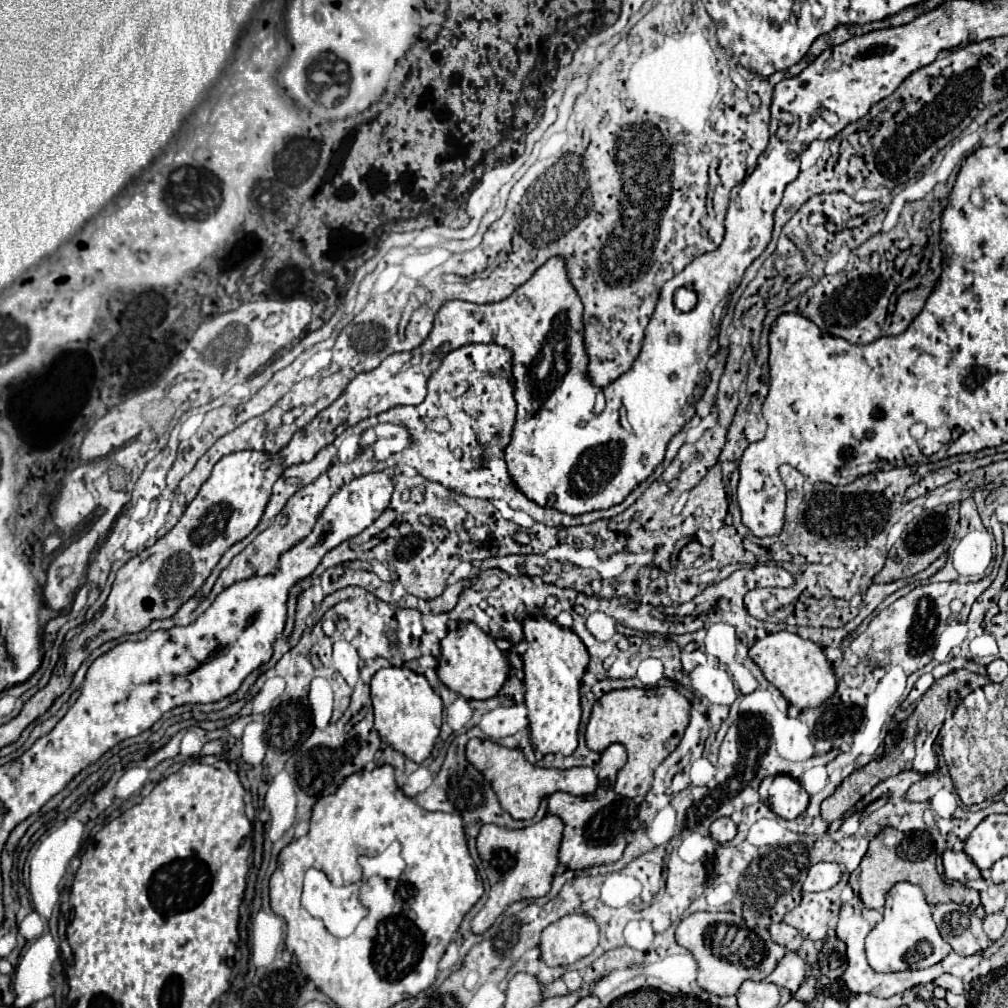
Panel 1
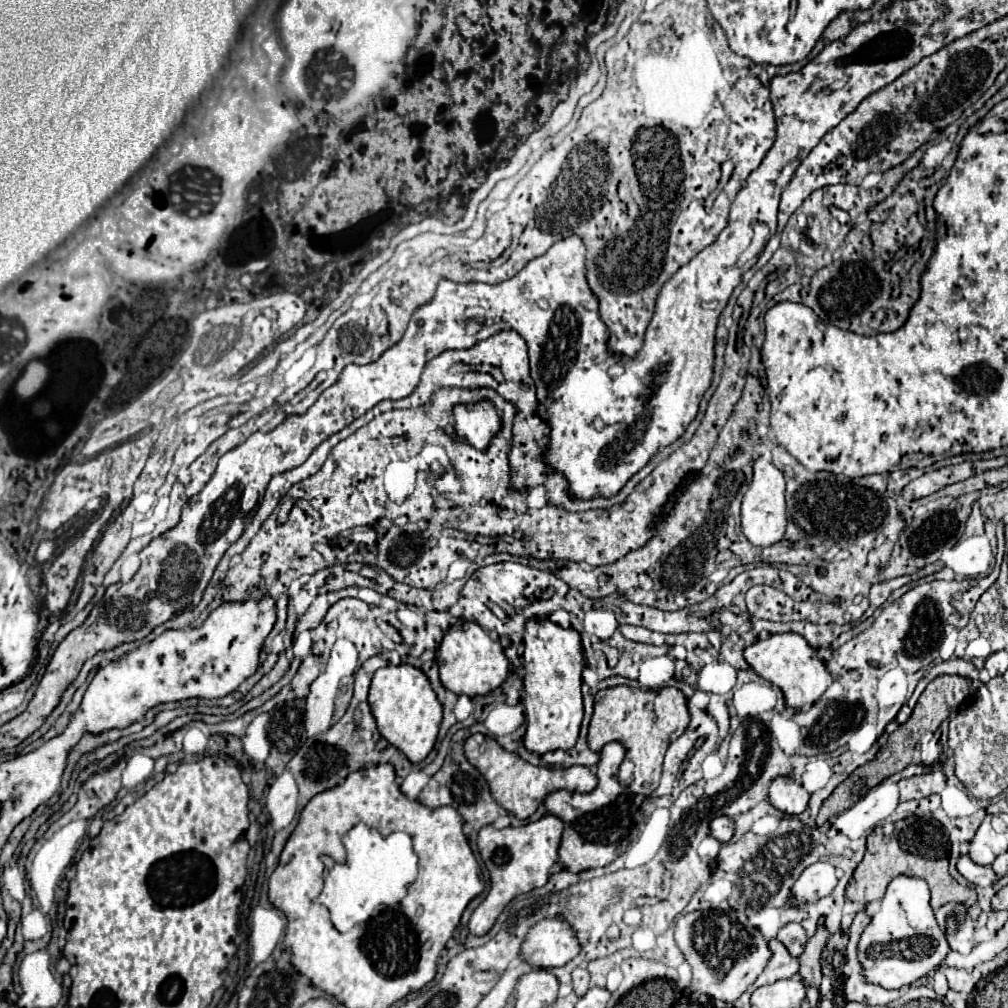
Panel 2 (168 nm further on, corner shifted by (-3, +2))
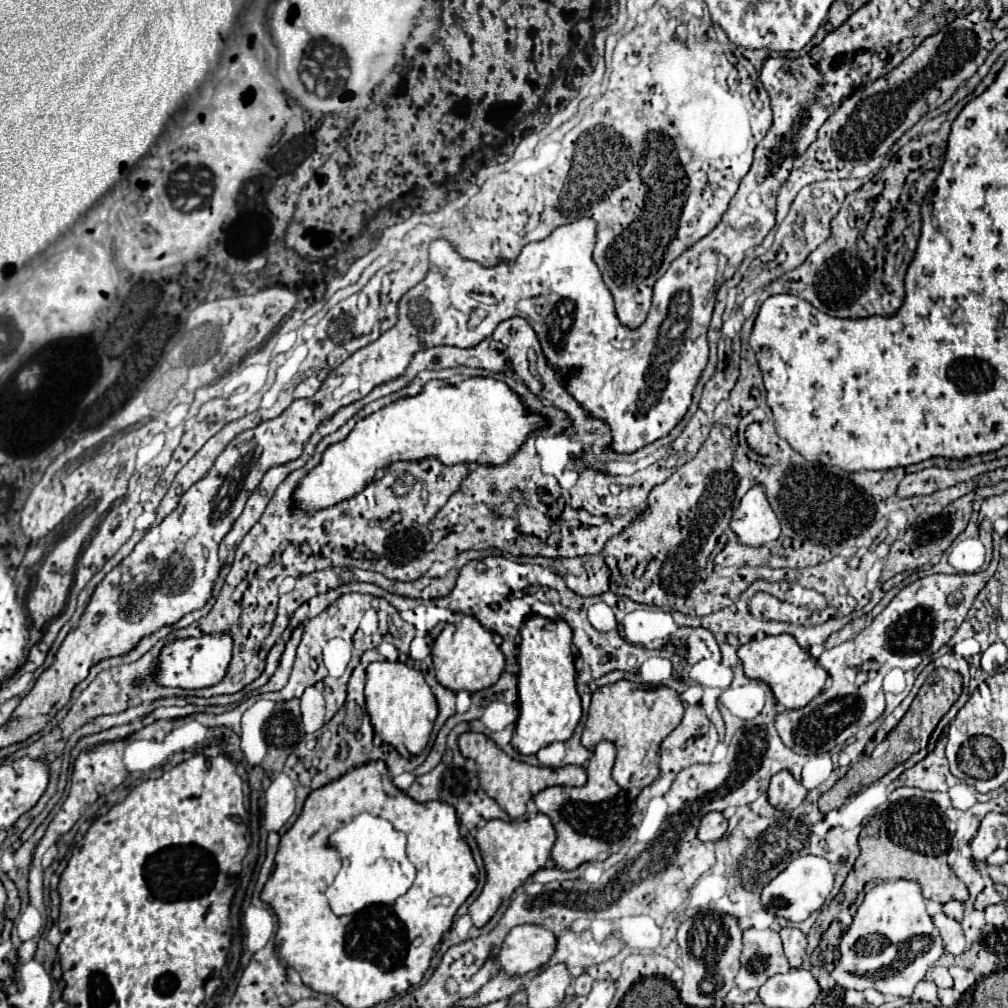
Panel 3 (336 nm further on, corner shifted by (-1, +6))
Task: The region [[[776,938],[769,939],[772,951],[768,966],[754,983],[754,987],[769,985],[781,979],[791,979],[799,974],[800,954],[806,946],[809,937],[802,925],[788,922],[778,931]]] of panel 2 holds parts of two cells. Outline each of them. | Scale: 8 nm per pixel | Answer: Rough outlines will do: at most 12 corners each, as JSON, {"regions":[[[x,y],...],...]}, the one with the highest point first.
{"regions":[[[788,922],[776,938],[798,958],[809,937],[802,925]],[[770,938],[772,957],[755,988],[799,974],[799,959]]]}

